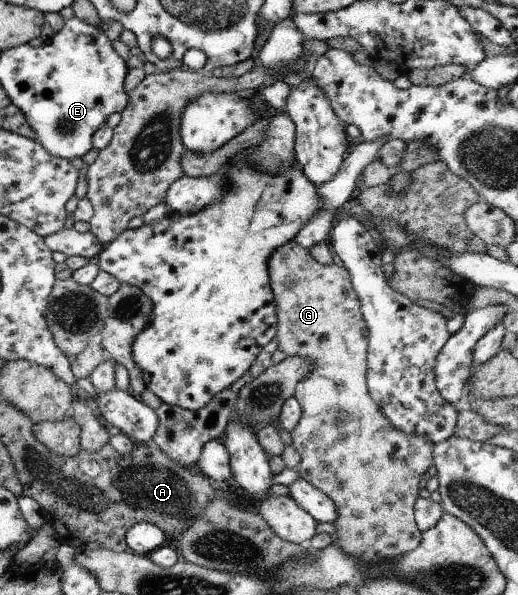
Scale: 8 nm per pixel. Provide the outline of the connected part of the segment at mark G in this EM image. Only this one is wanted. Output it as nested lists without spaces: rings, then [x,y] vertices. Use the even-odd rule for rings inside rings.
[[[294,240],[288,241],[285,245],[281,245],[281,247],[277,247],[277,249],[269,255],[266,265],[269,275],[269,285],[275,304],[277,320],[275,341],[277,341],[277,349],[283,351],[287,356],[297,355],[297,357],[309,359],[311,367],[313,367],[313,369],[297,383],[294,394],[292,395],[299,404],[300,418],[298,419],[297,425],[290,431],[291,441],[289,444],[292,445],[293,449],[300,455],[300,461],[295,467],[299,478],[307,481],[307,483],[311,484],[315,489],[322,491],[323,495],[327,495],[327,497],[333,501],[333,505],[337,507],[337,519],[333,521],[335,531],[330,535],[331,545],[341,547],[345,553],[349,553],[351,557],[355,557],[355,559],[359,559],[361,563],[367,563],[367,565],[375,565],[375,563],[379,563],[379,561],[391,561],[393,557],[399,557],[399,555],[403,555],[403,553],[407,553],[407,551],[413,551],[415,546],[421,543],[421,532],[417,529],[413,517],[413,505],[418,498],[417,493],[419,493],[424,483],[421,479],[421,475],[423,475],[433,463],[433,444],[429,443],[425,437],[419,437],[419,435],[405,435],[405,433],[393,429],[391,423],[385,419],[385,415],[379,411],[379,407],[375,405],[375,401],[371,399],[367,391],[365,381],[365,369],[367,369],[367,367],[365,367],[367,338],[361,335],[364,321],[361,317],[359,300],[350,287],[350,279],[347,270],[333,263],[330,265],[317,263],[311,257],[309,251],[303,249],[303,247],[299,247]]]

